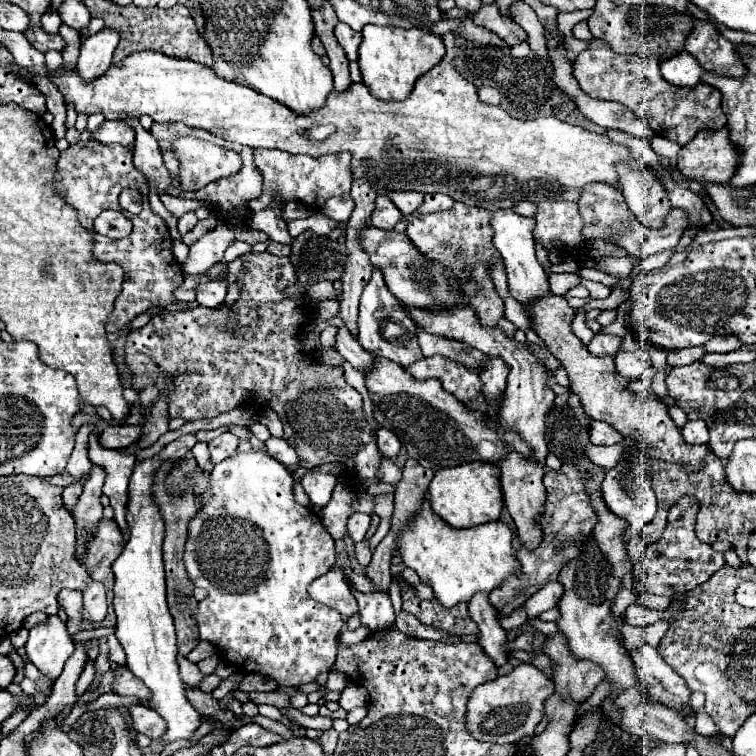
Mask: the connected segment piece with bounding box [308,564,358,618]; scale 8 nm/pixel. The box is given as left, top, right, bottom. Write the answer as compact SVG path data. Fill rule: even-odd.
M340 564L332 566L324 576L316 578L308 586L308 592L314 600L318 600L320 604L340 612L344 618L350 618L350 616L358 614L356 598L350 590L350 584L348 584Z

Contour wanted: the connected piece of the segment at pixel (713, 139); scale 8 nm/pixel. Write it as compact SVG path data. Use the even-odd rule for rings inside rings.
M720 128L716 132L712 130L700 130L696 132L696 136L682 146L678 160L676 160L680 172L684 176L688 176L690 180L696 182L730 182L730 178L734 176L738 164L740 164L740 148L730 140L730 132L728 128Z

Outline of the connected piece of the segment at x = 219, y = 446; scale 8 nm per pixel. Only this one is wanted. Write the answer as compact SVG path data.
M224 432L220 436L216 436L214 440L208 442L208 448L210 448L210 462L212 464L218 464L220 460L232 456L232 452L238 448L238 438L230 432Z

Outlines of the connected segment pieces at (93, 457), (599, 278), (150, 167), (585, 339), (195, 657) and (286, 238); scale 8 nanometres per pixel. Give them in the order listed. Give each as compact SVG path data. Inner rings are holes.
M96 434L90 436L88 458L92 464L104 466L108 478L104 482L104 494L110 498L114 508L114 520L126 538L126 506L128 506L128 484L134 470L134 456L118 450L106 450L96 444Z
M582 268L578 274L580 274L582 278L586 278L586 280L594 280L594 282L606 284L608 288L612 288L612 286L618 282L618 278L614 278L614 276L606 274L606 272L602 272L602 270L596 270L596 268Z
M128 120L128 124L136 130L136 146L134 146L136 170L144 174L150 188L156 188L158 194L168 194L168 188L172 186L172 178L162 162L162 154L156 138L148 130L144 130L138 120Z
M580 312L576 316L576 320L572 321L571 329L585 345L588 345L594 333L586 326L585 318L586 312Z
M200 640L200 642L198 642L198 646L188 654L188 660L192 660L192 662L200 662L200 660L204 660L204 658L212 656L212 654L214 654L214 650L216 650L216 648L214 648L210 642Z
M276 204L276 208L266 208L266 210L262 210L262 212L256 212L256 214L252 214L252 218L248 220L248 226L266 232L274 242L292 246L296 238L290 236L288 228L286 228L286 222L280 218L280 210L282 210L282 206Z

